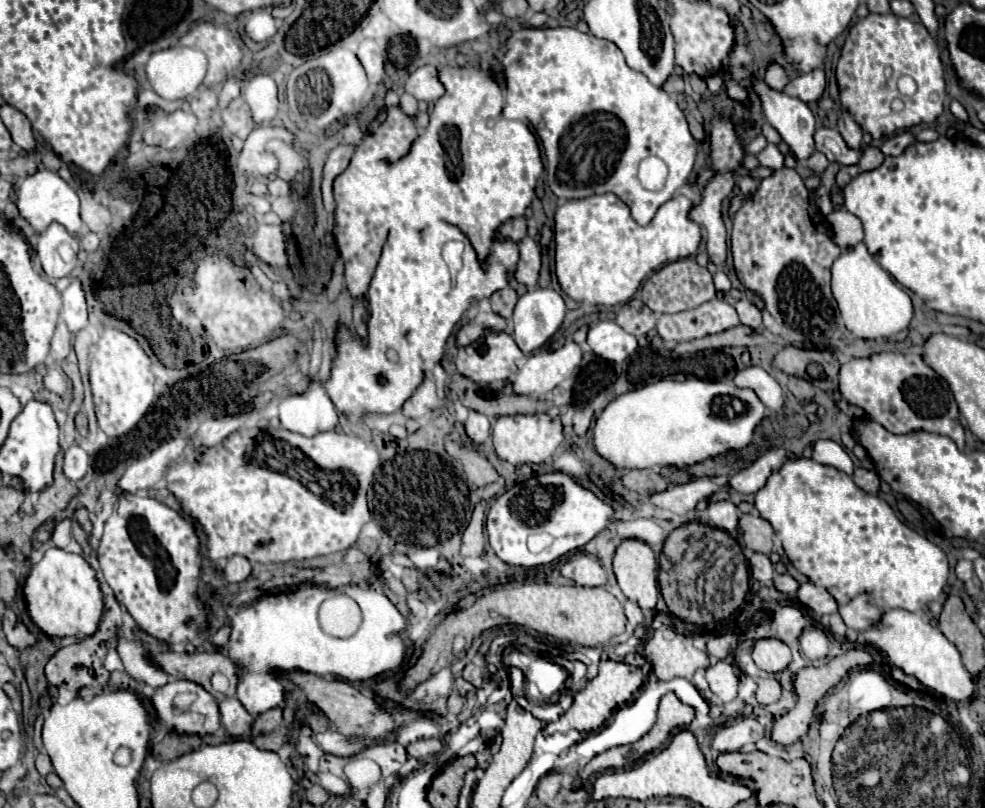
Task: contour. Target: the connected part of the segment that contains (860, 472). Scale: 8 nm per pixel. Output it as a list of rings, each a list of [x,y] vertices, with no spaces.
[[[856,467],[852,479],[854,479],[856,485],[858,485],[860,489],[864,489],[866,493],[878,493],[878,489],[880,489],[880,477],[878,477],[876,471],[872,471],[872,469]]]

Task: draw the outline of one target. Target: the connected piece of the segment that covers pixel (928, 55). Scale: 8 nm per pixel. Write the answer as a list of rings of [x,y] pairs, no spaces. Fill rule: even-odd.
[[[870,13],[850,27],[836,65],[836,81],[842,107],[856,119],[862,131],[870,133],[874,139],[890,137],[898,129],[936,121],[936,117],[942,113],[946,97],[944,69],[936,41],[922,23],[914,23],[892,13]],[[900,75],[910,75],[916,81],[918,91],[912,97],[900,95],[896,87]],[[896,97],[902,97],[906,105],[902,113],[894,113],[890,107],[892,99]]]

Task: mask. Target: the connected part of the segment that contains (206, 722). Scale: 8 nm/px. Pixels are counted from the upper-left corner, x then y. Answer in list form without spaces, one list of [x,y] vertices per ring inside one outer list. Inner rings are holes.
[[[170,681],[168,685],[160,687],[154,691],[150,697],[152,707],[156,711],[158,723],[166,725],[168,729],[174,727],[174,733],[192,733],[198,737],[212,735],[216,729],[220,729],[220,713],[218,713],[218,703],[214,697],[204,691],[200,685],[192,681]]]

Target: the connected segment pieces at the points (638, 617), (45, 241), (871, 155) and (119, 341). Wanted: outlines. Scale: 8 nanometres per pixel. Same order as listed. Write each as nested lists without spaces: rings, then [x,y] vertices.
[[[626,601],[626,603],[624,603],[624,611],[626,611],[626,617],[628,617],[628,621],[630,621],[632,625],[644,623],[644,613],[642,613],[642,609],[640,609],[634,601]]]
[[[52,223],[38,239],[36,255],[48,277],[60,279],[72,273],[78,261],[80,245],[62,225]]]
[[[866,147],[866,161],[860,161],[860,169],[862,171],[870,171],[880,167],[884,161],[884,155],[878,147]]]
[[[118,329],[104,331],[90,365],[90,383],[96,403],[96,419],[108,437],[122,437],[132,431],[148,407],[156,401],[154,375],[150,371],[148,355],[142,351],[138,341]]]

